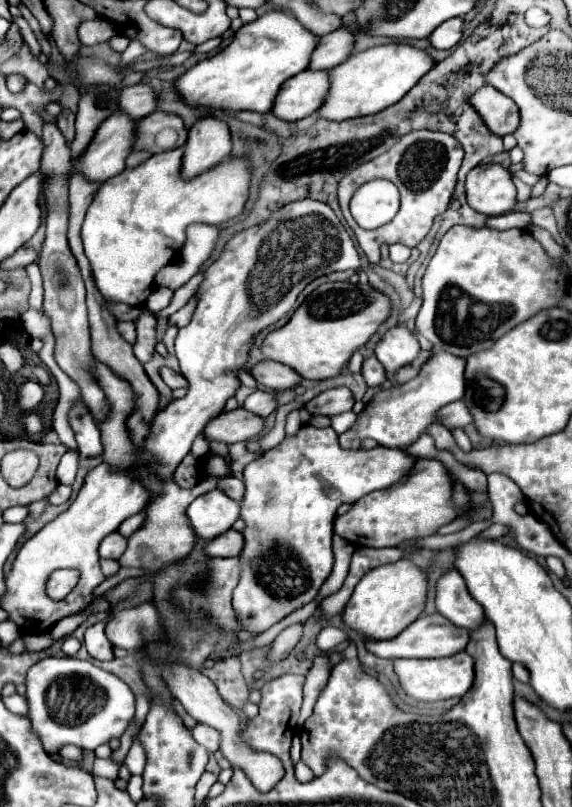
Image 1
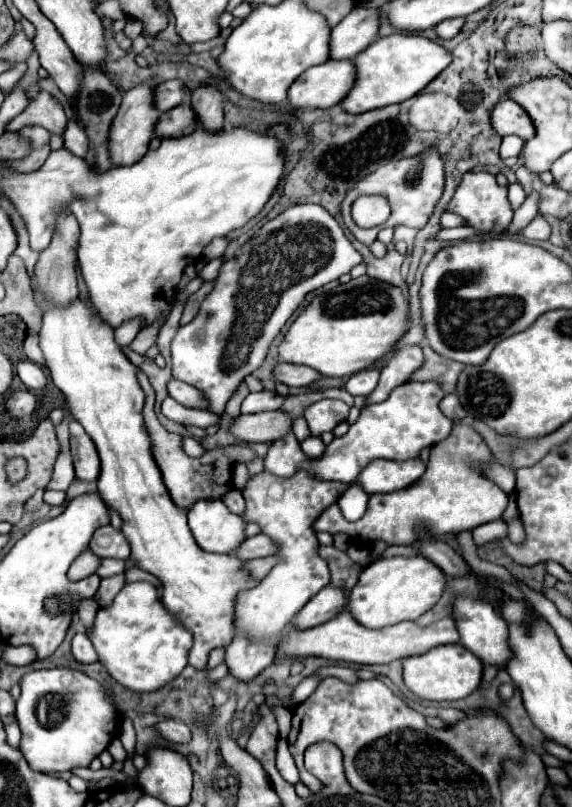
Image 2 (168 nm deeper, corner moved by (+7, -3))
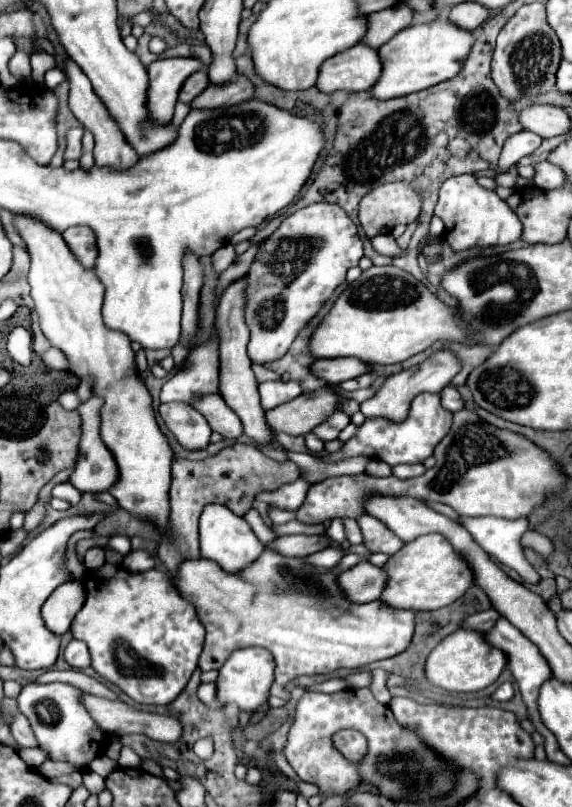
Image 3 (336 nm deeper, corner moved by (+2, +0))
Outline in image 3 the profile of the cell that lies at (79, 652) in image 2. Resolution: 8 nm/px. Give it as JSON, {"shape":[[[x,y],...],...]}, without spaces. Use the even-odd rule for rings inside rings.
{"shape":[[[72,639],[68,643],[68,647],[64,649],[64,659],[70,667],[74,669],[84,669],[84,667],[90,667],[90,653],[88,653],[88,647],[84,641],[78,641],[78,639]]]}

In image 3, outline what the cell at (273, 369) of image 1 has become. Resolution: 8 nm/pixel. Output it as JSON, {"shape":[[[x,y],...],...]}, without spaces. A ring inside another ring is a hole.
{"shape":[[[318,359],[312,365],[312,371],[322,377],[328,385],[338,385],[346,379],[370,373],[372,365],[362,363],[360,359]]]}

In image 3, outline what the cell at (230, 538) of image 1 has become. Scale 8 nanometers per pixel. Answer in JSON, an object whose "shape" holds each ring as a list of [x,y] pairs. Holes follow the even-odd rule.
{"shape":[[[286,535],[276,539],[270,549],[286,555],[286,557],[308,557],[316,551],[326,549],[328,537],[326,535]]]}

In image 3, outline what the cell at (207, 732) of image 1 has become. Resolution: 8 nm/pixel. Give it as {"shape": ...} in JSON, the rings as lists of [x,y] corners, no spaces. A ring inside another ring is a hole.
{"shape":[[[84,693],[82,705],[90,713],[90,717],[94,717],[98,727],[102,727],[110,735],[122,737],[128,733],[142,733],[162,743],[174,743],[182,735],[182,723],[178,719],[144,713],[122,701],[110,701]]]}

